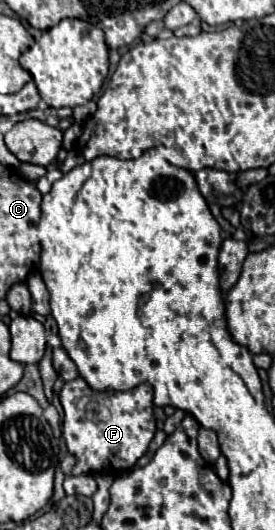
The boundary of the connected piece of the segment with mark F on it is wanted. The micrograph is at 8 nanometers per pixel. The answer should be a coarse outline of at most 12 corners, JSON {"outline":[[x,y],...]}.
{"outline":[[63,384],[75,476],[119,476],[153,440],[153,390]]}

